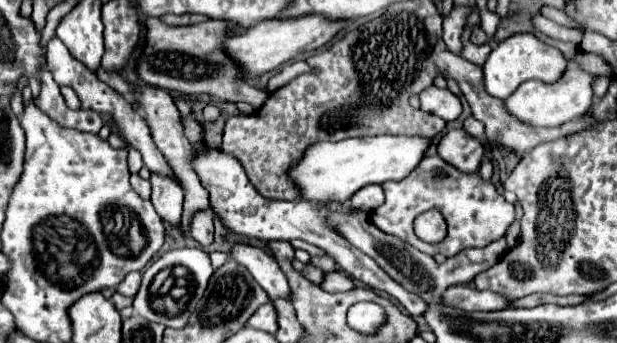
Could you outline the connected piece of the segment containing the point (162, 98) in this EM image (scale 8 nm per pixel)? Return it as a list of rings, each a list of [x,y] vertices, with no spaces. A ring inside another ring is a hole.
[[[137,86],[135,100],[145,110],[145,118],[147,118],[147,124],[151,128],[151,136],[153,136],[157,148],[165,154],[171,168],[177,172],[177,178],[181,180],[181,186],[185,188],[185,206],[183,206],[183,224],[181,224],[181,228],[187,230],[189,216],[193,216],[193,210],[197,212],[201,208],[209,208],[209,200],[207,200],[205,188],[201,188],[201,182],[197,180],[197,174],[191,168],[191,144],[185,140],[185,134],[181,132],[179,110],[177,110],[177,106],[175,106],[175,102],[173,102],[173,98],[171,98],[171,94],[167,90],[153,88],[153,86]]]

